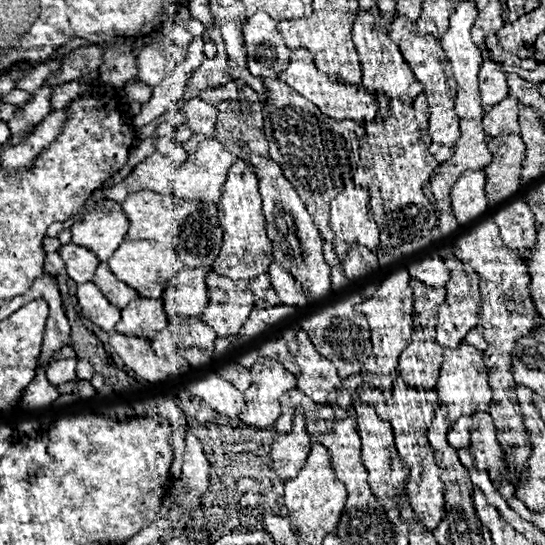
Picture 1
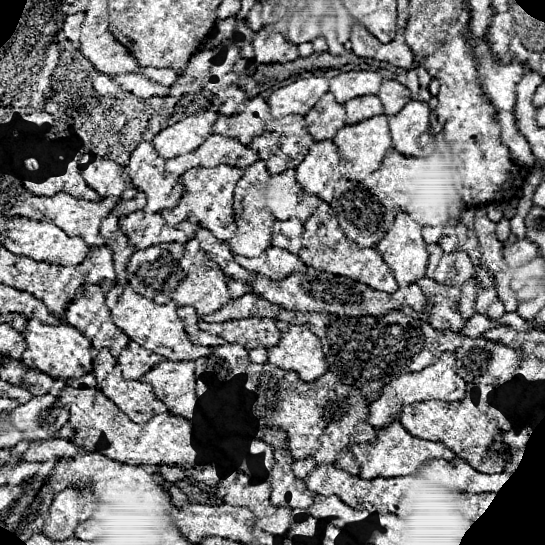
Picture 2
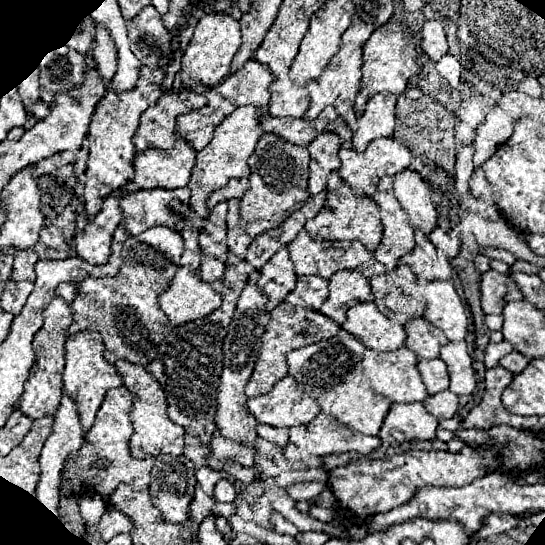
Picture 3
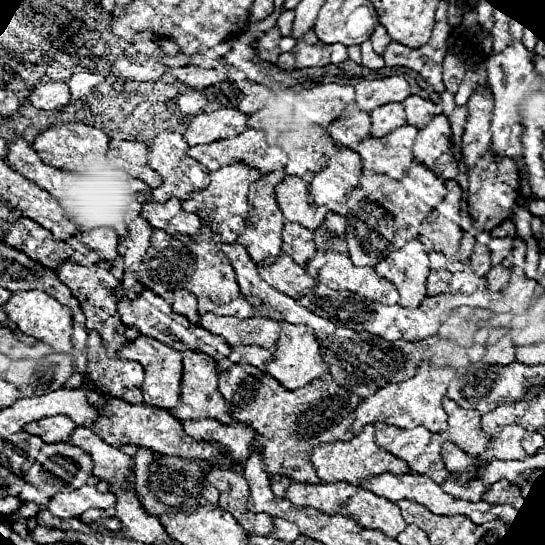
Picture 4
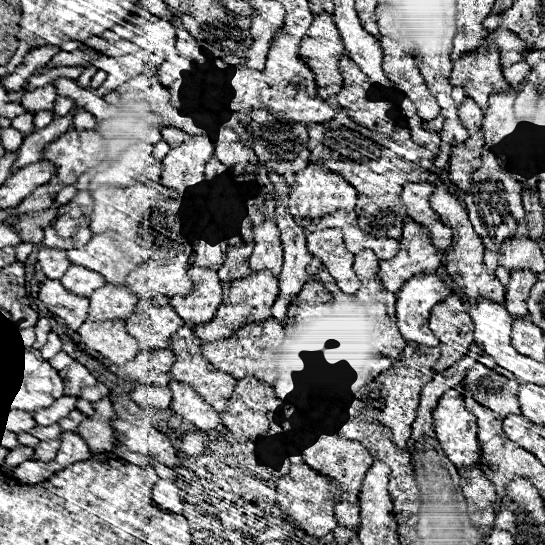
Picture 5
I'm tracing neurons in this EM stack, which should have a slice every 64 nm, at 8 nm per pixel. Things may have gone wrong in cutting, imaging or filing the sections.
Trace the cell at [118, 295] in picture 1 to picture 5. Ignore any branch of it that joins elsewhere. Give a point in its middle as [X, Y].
[79, 281]

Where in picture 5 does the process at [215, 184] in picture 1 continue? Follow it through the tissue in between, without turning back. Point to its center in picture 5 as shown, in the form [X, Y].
[183, 169]

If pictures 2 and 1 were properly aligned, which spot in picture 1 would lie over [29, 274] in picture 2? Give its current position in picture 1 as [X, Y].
[415, 454]

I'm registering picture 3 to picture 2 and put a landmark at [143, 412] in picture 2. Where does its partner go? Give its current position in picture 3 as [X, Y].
[141, 134]

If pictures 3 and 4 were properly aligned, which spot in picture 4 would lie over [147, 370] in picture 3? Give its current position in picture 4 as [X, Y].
[362, 404]

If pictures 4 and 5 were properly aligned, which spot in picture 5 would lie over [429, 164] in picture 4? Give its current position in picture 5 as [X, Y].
[89, 221]

